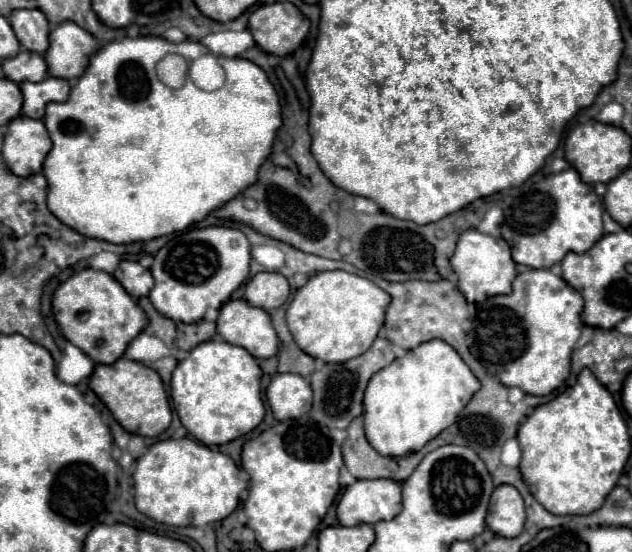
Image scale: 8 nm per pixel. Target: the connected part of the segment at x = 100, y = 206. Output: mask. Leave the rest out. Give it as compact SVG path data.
M135 37L135 39L119 39L119 41L111 41L105 47L101 47L91 59L89 59L89 67L85 69L83 77L79 77L75 81L75 85L71 87L71 95L65 103L49 103L47 111L45 111L45 127L51 135L53 141L53 149L49 151L45 163L43 163L43 175L47 177L47 207L49 211L63 221L67 227L75 229L77 233L85 235L85 237L93 237L93 239L103 239L109 243L137 243L137 241L151 241L155 237L163 237L175 231L183 231L187 227L191 227L193 223L201 221L207 217L209 211L225 205L229 199L237 197L245 187L253 185L257 181L257 171L261 167L261 163L267 159L275 133L281 127L281 107L279 107L279 97L275 93L275 87L269 83L265 71L261 67L257 67L255 63L241 59L241 57L221 57L219 63L221 67L225 67L227 73L227 83L217 89L217 91L203 91L199 87L193 85L191 79L185 81L185 85L181 89L171 89L167 85L163 85L155 73L155 65L157 61L161 61L167 53L177 53L181 57L185 57L187 61L193 61L201 55L207 53L207 47L203 47L197 41L183 41L183 43L169 43L167 39L161 37Z

